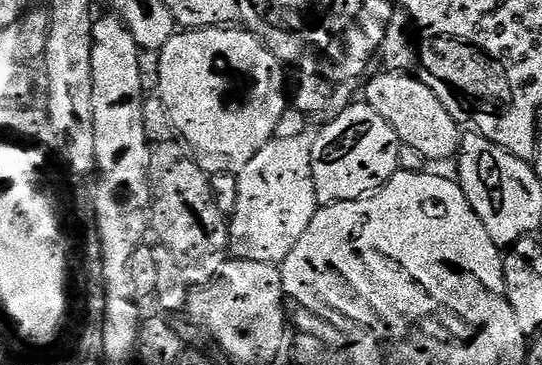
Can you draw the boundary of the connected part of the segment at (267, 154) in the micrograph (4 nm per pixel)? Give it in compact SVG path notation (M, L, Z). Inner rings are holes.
M307 129L299 137L273 138L263 145L247 165L243 165L237 176L237 201L233 214L229 219L229 253L233 259L243 261L259 261L280 265L295 249L299 237L311 225L311 217L315 217L319 206L315 193L315 181L311 169L311 153L313 152L314 132Z

